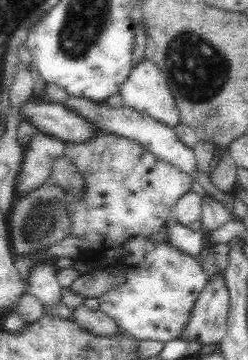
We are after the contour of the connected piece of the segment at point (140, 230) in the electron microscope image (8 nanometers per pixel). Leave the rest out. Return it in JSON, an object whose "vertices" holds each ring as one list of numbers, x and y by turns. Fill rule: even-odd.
{"vertices":[[98,133,79,143,68,141,63,147,64,156,70,159,85,180,79,193,64,191,66,214,70,217,69,234,79,236,85,242,81,255,92,266,92,270,121,272,125,276,123,283,100,295,99,310,138,342,166,343,179,338,190,321,194,303,204,290,208,277,196,257,178,251,170,243,152,241,149,236,159,232,168,223,177,200,195,187,193,178,177,166,158,158,139,142,112,133]]}

